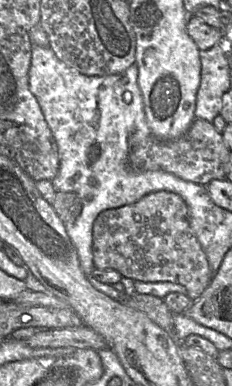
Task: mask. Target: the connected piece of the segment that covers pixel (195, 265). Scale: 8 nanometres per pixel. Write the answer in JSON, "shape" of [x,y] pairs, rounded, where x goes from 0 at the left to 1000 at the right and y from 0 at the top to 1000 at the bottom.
{"shape":[[[728,495],[659,497],[582,528],[431,552],[401,578],[401,679],[409,694],[500,699],[578,728],[780,736],[828,780],[866,767],[918,718],[823,598],[802,526]]]}

